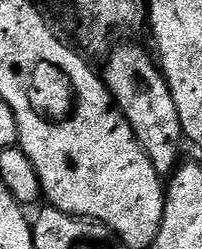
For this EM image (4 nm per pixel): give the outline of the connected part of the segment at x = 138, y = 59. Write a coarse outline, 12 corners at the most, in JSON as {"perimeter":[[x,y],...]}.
{"perimeter":[[127,43],[101,78],[161,177],[185,136],[167,78]]}

